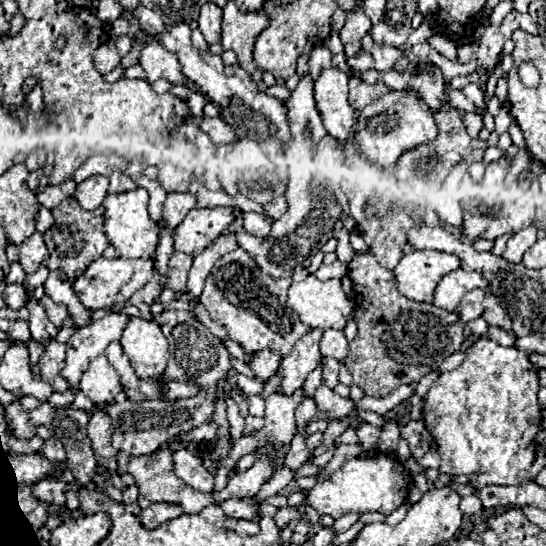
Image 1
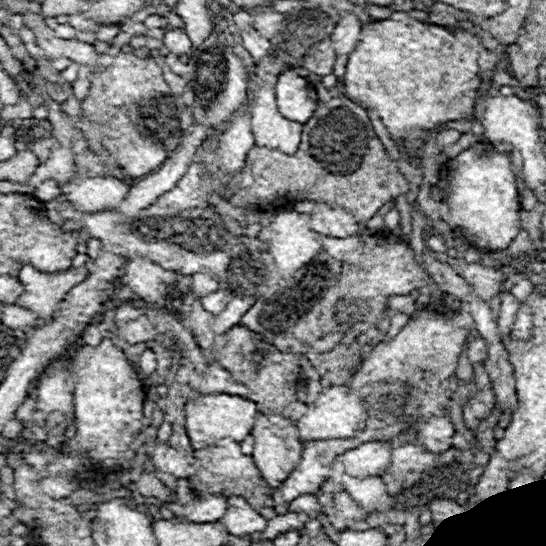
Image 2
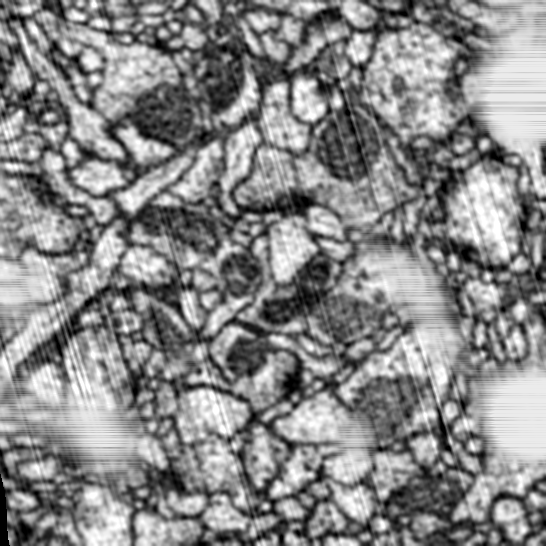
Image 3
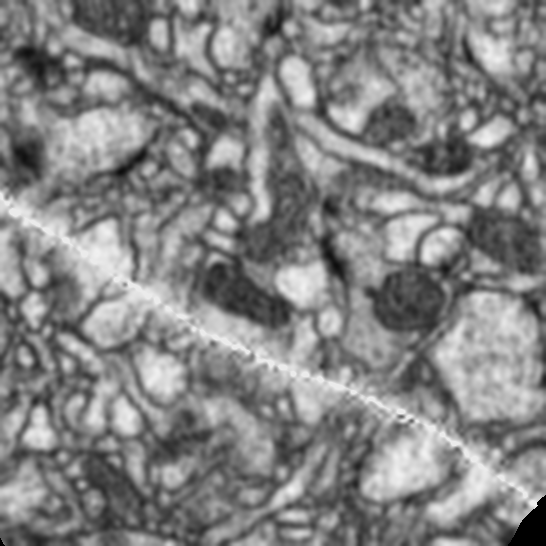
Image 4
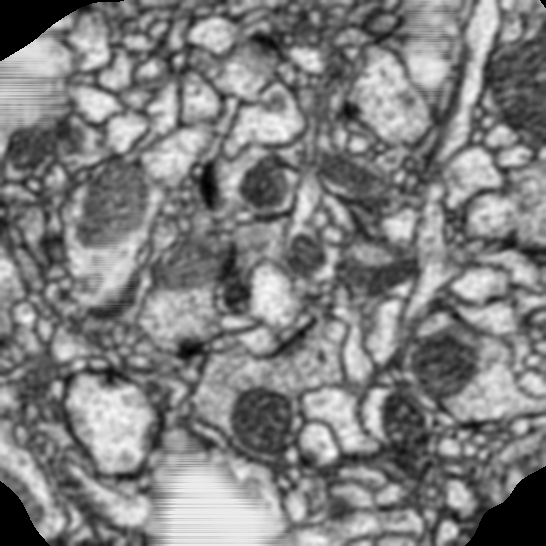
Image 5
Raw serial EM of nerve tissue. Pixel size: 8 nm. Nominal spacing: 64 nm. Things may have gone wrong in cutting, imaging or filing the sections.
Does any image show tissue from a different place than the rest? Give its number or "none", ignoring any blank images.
none

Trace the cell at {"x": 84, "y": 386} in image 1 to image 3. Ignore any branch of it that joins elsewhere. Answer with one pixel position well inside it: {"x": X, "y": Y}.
{"x": 351, "y": 466}

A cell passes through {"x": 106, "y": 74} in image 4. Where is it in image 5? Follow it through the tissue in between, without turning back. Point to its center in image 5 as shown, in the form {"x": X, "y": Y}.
{"x": 428, "y": 69}

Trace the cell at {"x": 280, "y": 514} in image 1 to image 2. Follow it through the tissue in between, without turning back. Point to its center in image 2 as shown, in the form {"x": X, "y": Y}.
{"x": 521, "y": 289}

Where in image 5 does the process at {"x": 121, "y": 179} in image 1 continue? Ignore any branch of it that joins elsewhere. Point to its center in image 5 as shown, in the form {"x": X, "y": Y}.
{"x": 287, "y": 71}

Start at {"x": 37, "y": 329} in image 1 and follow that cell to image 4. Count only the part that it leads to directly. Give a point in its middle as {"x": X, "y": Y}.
{"x": 48, "y": 362}

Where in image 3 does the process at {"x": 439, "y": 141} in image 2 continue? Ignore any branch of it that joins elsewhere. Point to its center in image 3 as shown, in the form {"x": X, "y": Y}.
{"x": 459, "y": 146}

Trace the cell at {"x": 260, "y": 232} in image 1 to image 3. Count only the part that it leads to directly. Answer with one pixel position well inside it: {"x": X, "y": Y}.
{"x": 210, "y": 298}

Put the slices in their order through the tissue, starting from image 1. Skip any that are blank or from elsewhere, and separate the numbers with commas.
1, 4, 2, 3, 5

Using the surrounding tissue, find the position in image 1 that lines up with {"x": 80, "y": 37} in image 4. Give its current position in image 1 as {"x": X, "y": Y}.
{"x": 133, "y": 6}

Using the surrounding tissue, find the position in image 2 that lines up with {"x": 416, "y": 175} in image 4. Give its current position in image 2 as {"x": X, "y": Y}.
{"x": 219, "y": 104}

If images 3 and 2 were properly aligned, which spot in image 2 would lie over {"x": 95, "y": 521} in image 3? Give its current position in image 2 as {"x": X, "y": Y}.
{"x": 113, "y": 533}

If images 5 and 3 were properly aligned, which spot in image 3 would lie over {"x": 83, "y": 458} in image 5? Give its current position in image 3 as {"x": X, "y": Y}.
{"x": 525, "y": 191}

